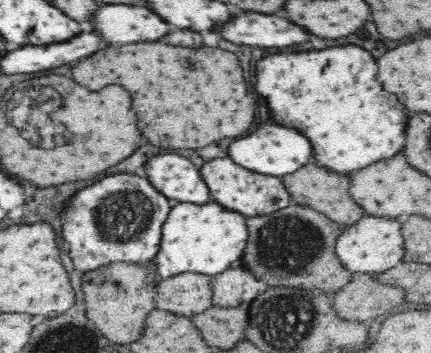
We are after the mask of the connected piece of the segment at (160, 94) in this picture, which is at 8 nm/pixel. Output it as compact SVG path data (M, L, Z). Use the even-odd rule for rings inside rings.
M136 42L102 48L94 52L90 58L80 60L70 72L72 80L88 88L90 92L96 92L108 84L126 84L122 88L126 88L132 96L132 108L138 116L138 130L154 146L192 150L202 148L214 140L226 138L226 128L230 124L232 136L240 136L248 130L242 128L242 112L248 118L248 110L252 110L252 98L246 94L242 68L232 52L214 48L192 50L160 42ZM104 54L108 54L112 62L108 62Z

